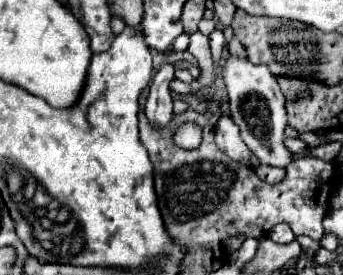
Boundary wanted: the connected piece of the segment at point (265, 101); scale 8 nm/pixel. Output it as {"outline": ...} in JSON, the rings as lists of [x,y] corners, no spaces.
{"outline":[[[232,54],[226,56],[222,68],[224,68],[222,78],[224,78],[226,90],[228,90],[230,114],[232,114],[232,120],[238,124],[246,146],[260,160],[260,164],[284,168],[292,160],[292,154],[284,146],[286,108],[284,108],[284,94],[276,82],[274,74],[264,64],[256,66],[248,58],[238,58]]]}

